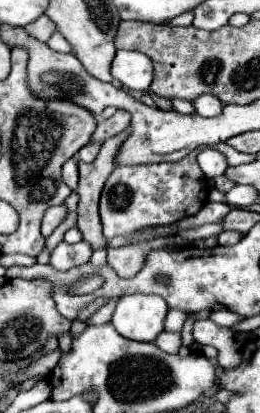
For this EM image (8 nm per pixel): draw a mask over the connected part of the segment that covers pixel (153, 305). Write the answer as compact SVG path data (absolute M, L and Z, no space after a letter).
M123 295L118 299L111 323L127 339L155 341L163 331L167 312L167 303L157 295Z

